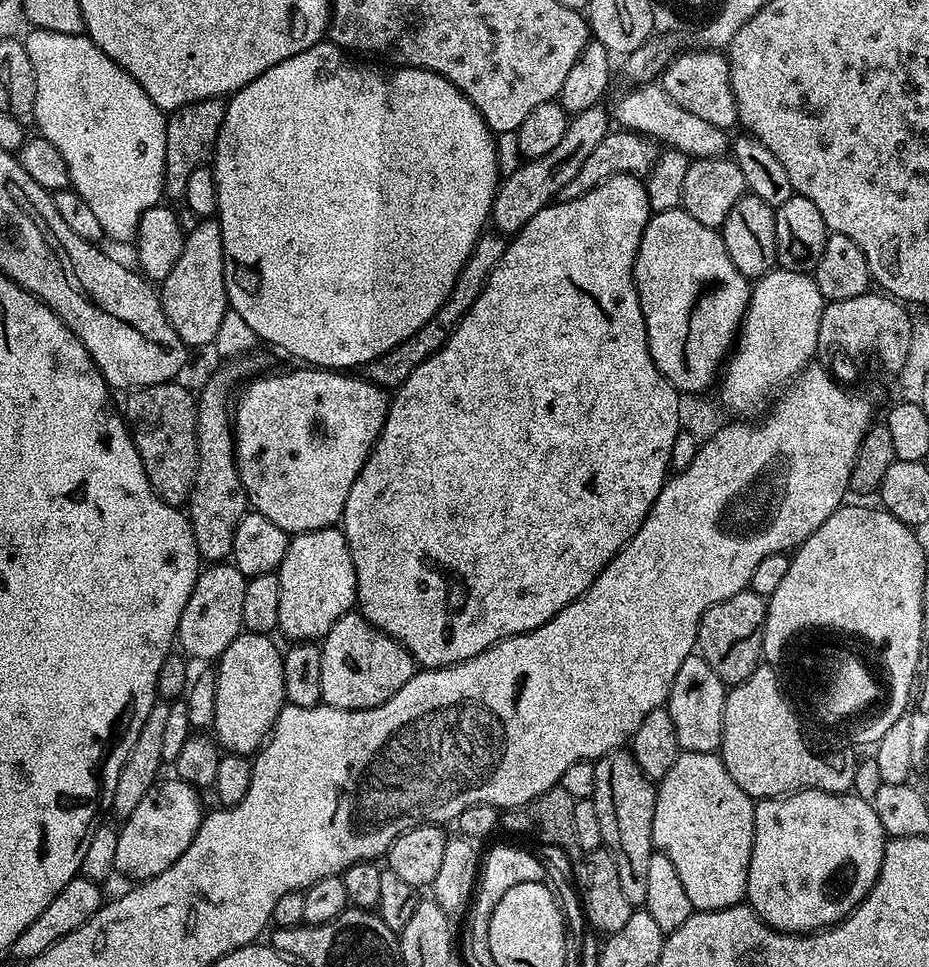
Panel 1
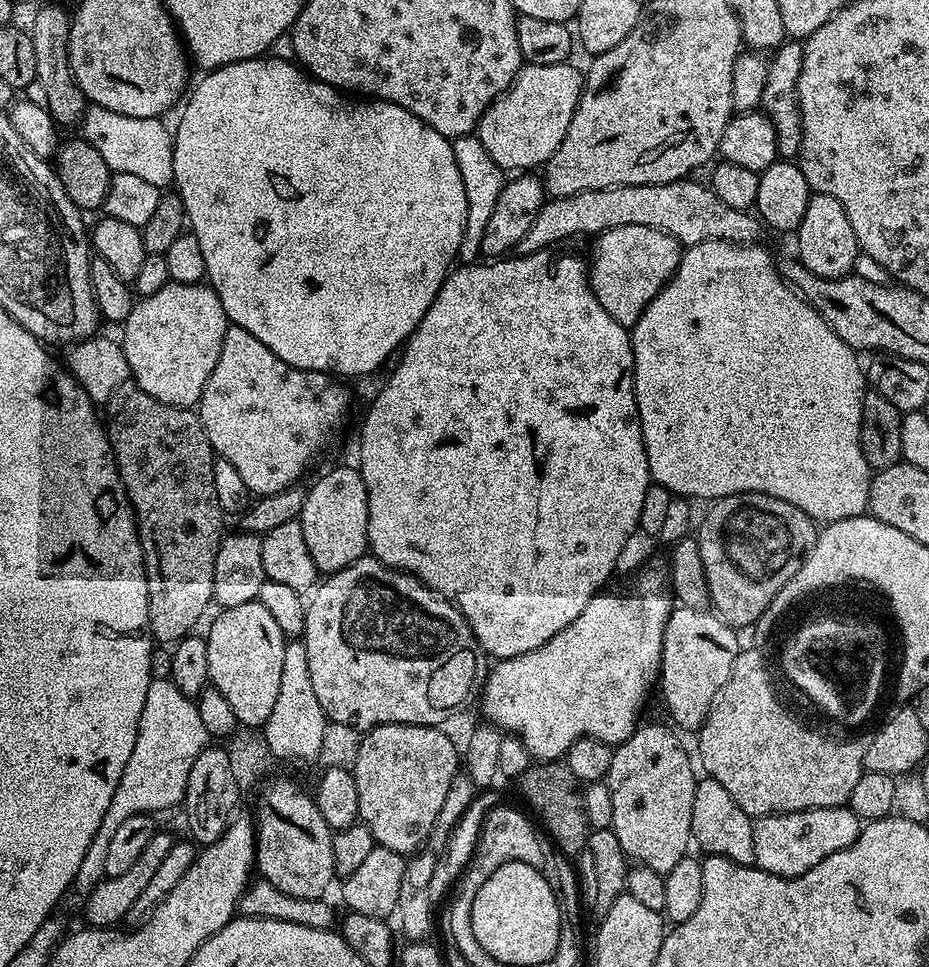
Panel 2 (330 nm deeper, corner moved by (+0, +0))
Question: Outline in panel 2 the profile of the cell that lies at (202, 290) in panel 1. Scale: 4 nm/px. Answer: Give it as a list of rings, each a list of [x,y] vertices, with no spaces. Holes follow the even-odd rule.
[[[170,282],[158,294],[137,299],[122,325],[122,347],[131,379],[150,398],[158,398],[158,402],[195,409],[218,362],[218,354],[222,354],[222,342],[229,327],[218,294],[204,282]]]

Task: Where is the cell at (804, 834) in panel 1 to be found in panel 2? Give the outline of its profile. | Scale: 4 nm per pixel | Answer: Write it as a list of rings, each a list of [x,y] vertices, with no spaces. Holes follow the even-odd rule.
[[[847,806],[811,808],[805,812],[781,812],[779,816],[759,817],[752,825],[755,867],[775,876],[801,876],[822,858],[846,850],[858,838],[862,821]]]

